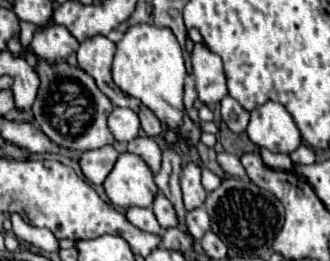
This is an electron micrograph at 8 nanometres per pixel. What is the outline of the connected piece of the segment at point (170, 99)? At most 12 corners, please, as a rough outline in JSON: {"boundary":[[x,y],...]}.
{"boundary":[[137,24],[117,44],[113,80],[169,128],[183,126],[181,46]]}

